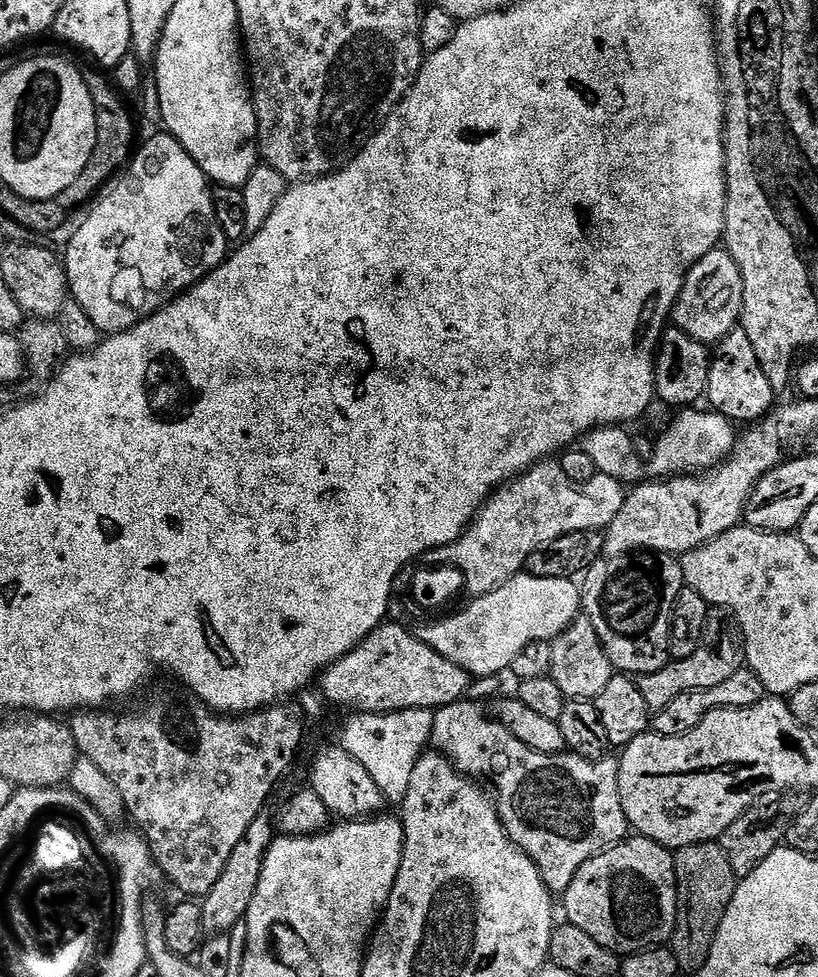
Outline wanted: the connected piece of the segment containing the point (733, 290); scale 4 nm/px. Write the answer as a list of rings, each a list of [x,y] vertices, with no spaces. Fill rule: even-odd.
[[[714,250],[706,254],[688,271],[684,280],[682,308],[684,304],[685,336],[692,337],[697,344],[719,345],[731,335],[741,323],[744,314],[744,278],[740,274],[737,257],[727,250]]]

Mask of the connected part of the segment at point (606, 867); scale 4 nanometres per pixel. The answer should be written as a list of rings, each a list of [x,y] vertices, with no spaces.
[[[632,839],[587,860],[562,894],[562,912],[568,915],[567,923],[612,954],[643,953],[651,949],[651,944],[670,939],[672,928],[674,932],[678,924],[676,856],[663,844]]]

